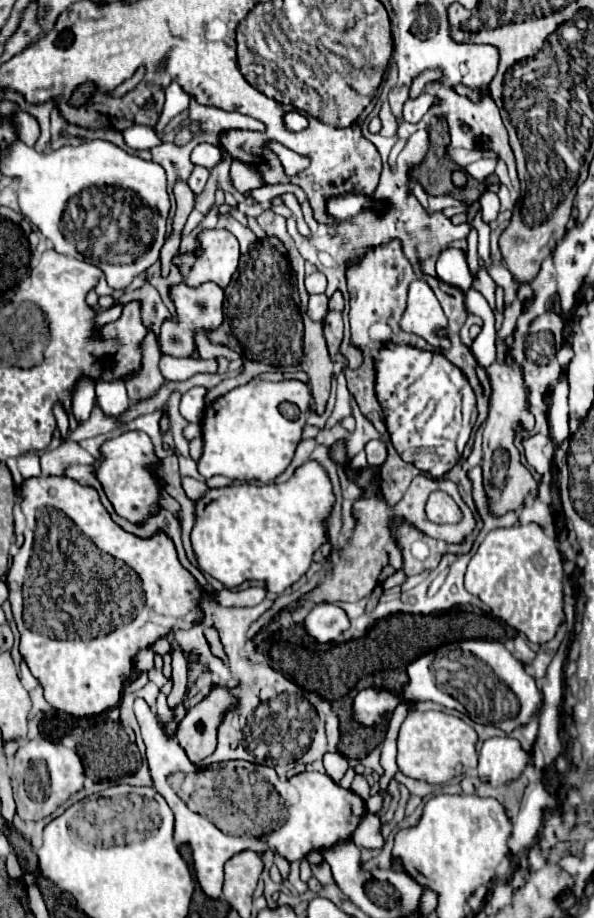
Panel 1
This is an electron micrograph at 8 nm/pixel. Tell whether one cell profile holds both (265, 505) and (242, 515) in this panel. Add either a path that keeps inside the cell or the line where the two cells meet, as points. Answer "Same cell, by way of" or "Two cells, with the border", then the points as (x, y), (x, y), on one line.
Same cell, by way of (255, 514)

